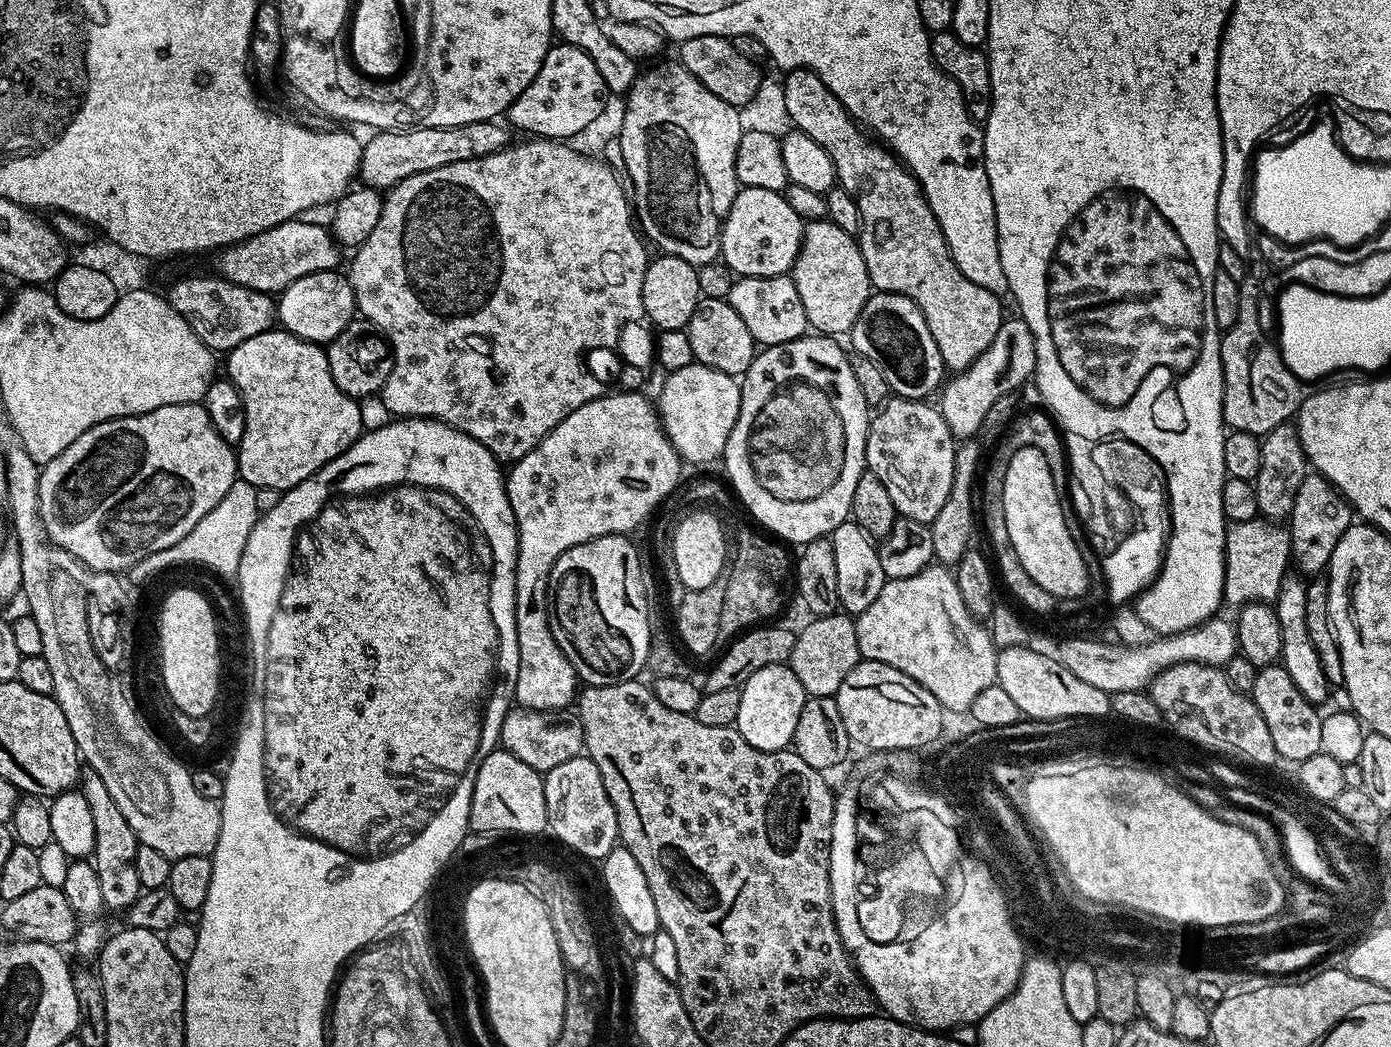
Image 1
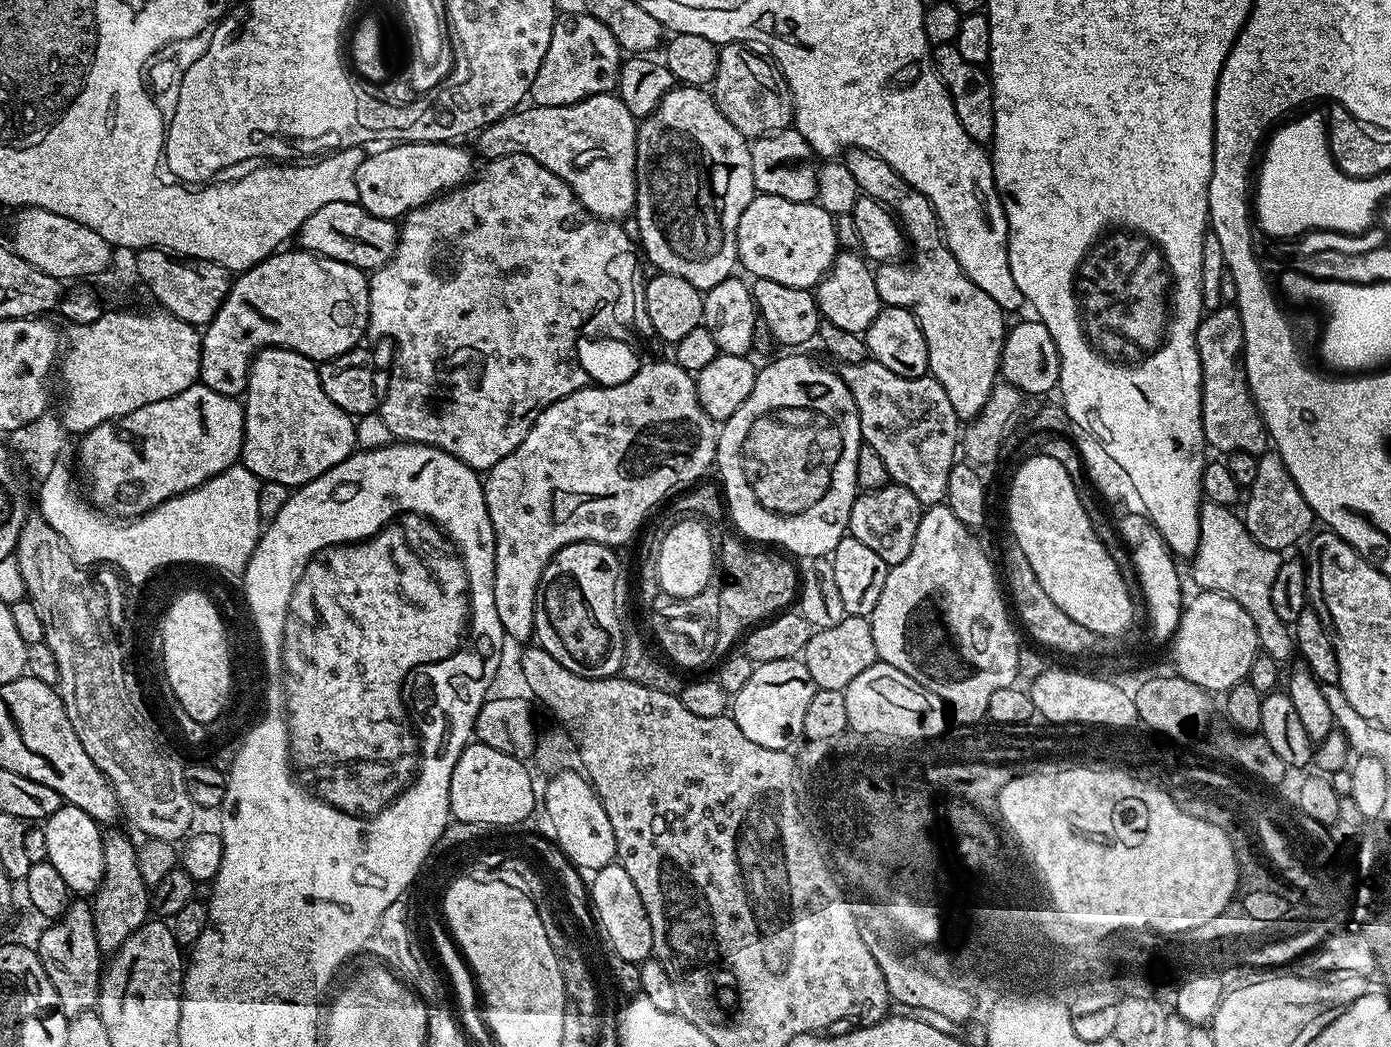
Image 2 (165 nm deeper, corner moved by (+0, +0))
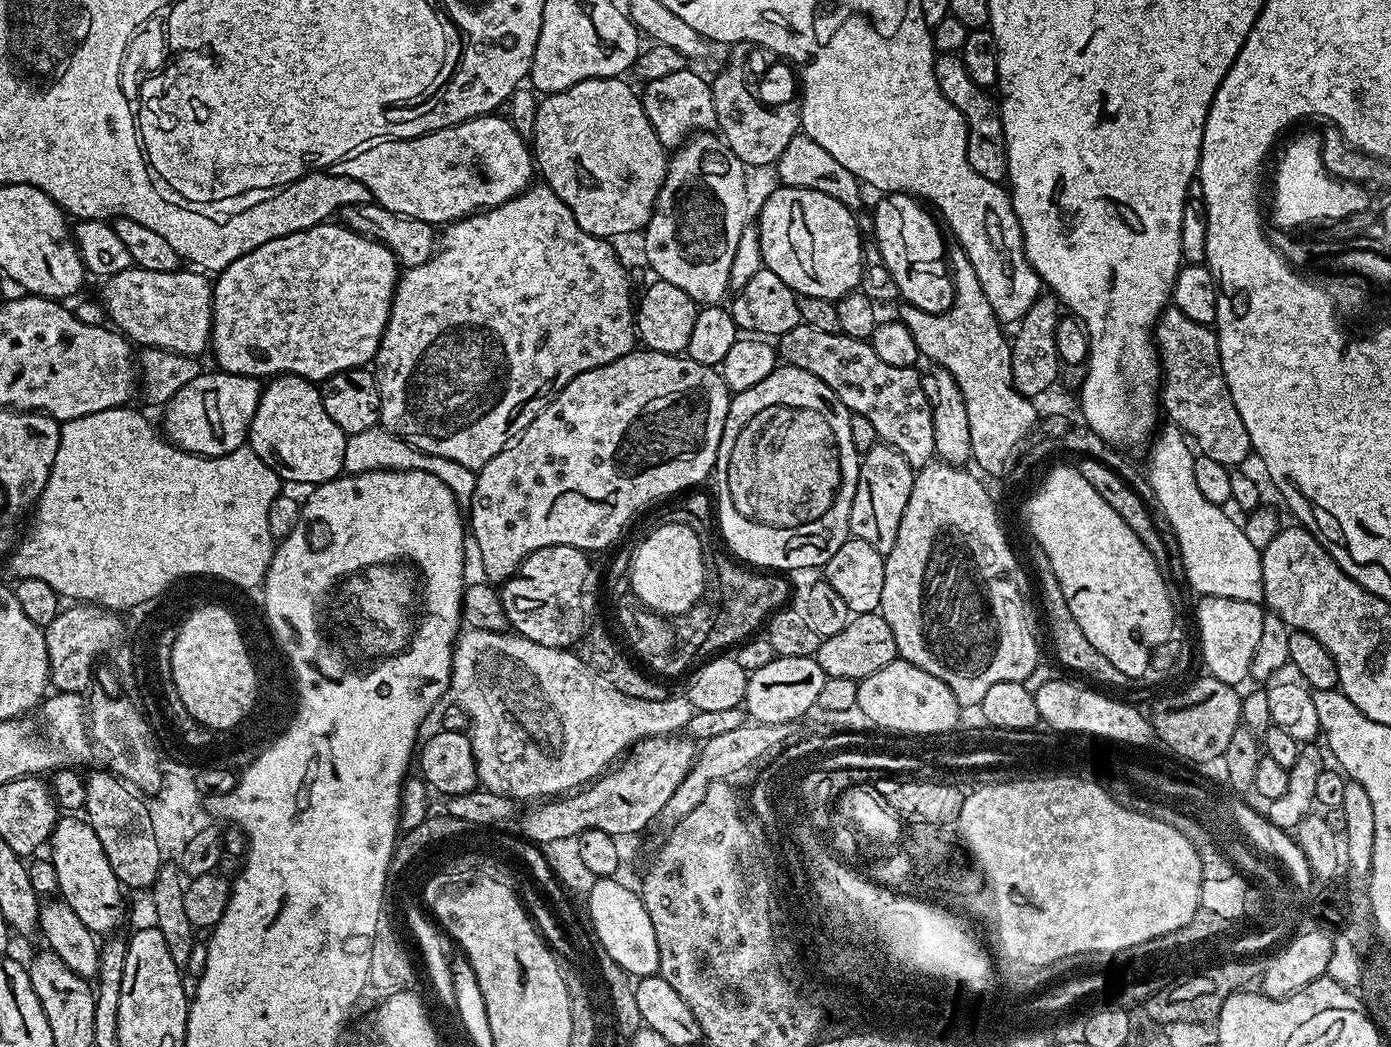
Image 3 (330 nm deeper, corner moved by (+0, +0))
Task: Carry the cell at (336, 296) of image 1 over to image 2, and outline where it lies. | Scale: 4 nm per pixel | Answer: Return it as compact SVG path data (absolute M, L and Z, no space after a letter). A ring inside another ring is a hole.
M277 250L271 256L267 256L262 262L258 262L252 268L239 273L231 281L226 298L220 304L218 314L214 314L214 318L203 329L200 337L200 378L199 383L205 384L210 390L218 390L218 394L240 398L245 395L248 387L248 367L252 365L252 359L257 352L269 346L278 348L289 348L295 352L302 352L309 360L313 362L323 362L334 358L338 354L348 352L351 348L357 347L361 343L360 339L365 339L368 330L368 282L369 277L366 275L365 269L355 268L346 262L338 262L334 258L326 258L319 256L316 252L305 252L303 250L295 250L296 252L284 252L288 250Z

